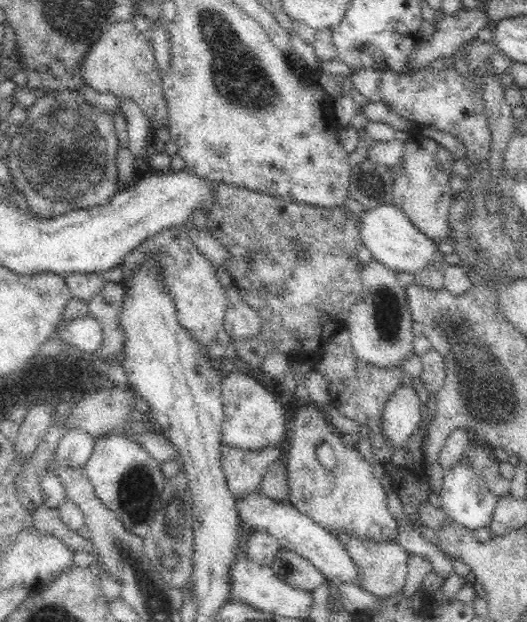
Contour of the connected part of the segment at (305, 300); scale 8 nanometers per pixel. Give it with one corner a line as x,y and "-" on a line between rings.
207,180
207,187
210,199
208,203
202,206
204,214
207,217
205,229
209,234
213,235
213,238
225,249
227,260
223,269
228,273
229,278
231,278
232,286
236,287
240,297
251,306
251,309
253,309
253,311
259,315
259,319
261,319
261,326
256,335
246,339
234,339
231,341
237,352
236,356
238,360
245,362
247,366
252,368
253,372
258,372
261,366
263,366
265,358
267,358
269,354
275,354
275,352
278,352
281,356
289,360
297,360
300,363
307,357
312,357
312,359
314,359
319,348
323,350
323,348
327,346
328,341
331,340
335,334
339,334
339,332
347,328
350,313
354,308
353,304
355,304
362,295
360,274
363,263
357,258
357,248
362,245
361,221
359,221
359,217
348,208
319,208
318,206
311,206
309,204
299,204
219,181

